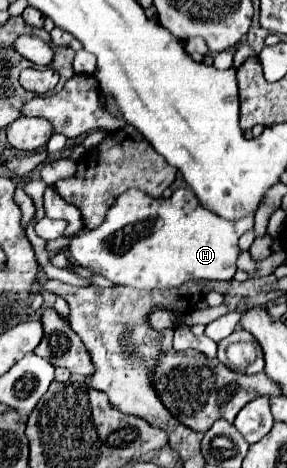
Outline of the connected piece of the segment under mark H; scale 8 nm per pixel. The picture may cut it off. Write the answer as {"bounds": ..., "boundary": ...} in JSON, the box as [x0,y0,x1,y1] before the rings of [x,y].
{"bounds":[70,186,252,290],"boundary":[[[187,186],[178,188],[170,198],[152,198],[132,188],[116,198],[100,228],[84,230],[70,242],[70,256],[112,284],[138,290],[180,288],[190,280],[230,280],[240,252],[238,238],[252,224],[252,216],[230,222],[204,210]]]}

